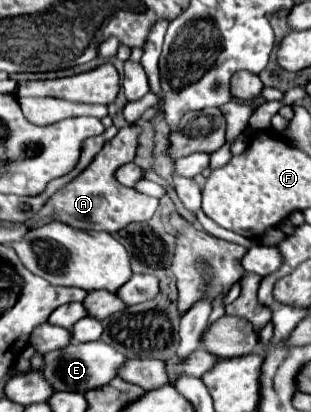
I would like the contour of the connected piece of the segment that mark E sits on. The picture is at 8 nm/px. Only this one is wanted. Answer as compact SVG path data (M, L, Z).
M89 341L89 343L73 343L63 349L57 349L53 353L45 353L43 357L43 379L51 383L55 391L75 391L85 393L89 389L97 389L101 385L107 385L115 375L117 369L123 365L125 357L111 349L111 345L103 341Z

